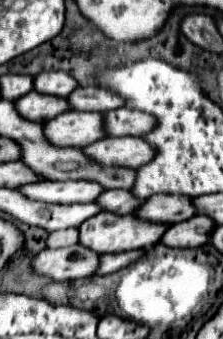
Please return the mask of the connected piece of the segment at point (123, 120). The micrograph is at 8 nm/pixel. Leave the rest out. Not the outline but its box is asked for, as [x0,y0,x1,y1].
[105,108,155,136]

